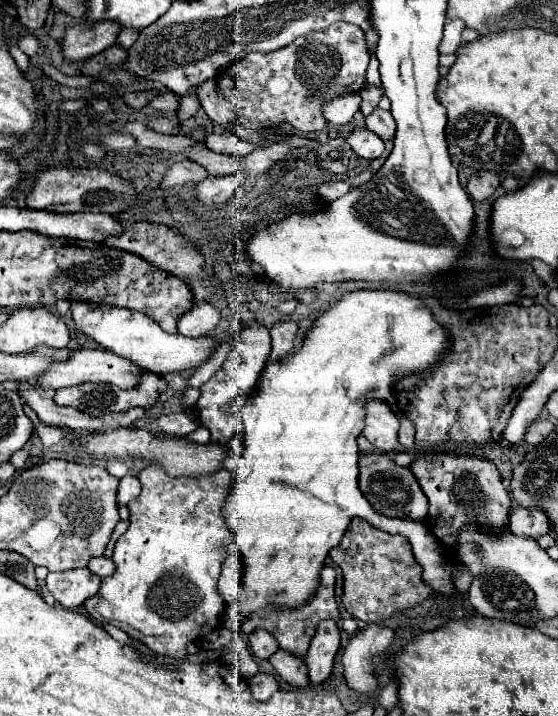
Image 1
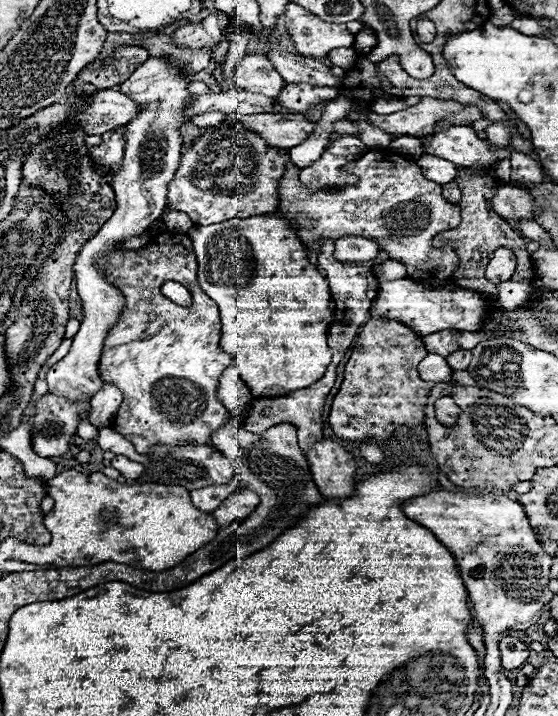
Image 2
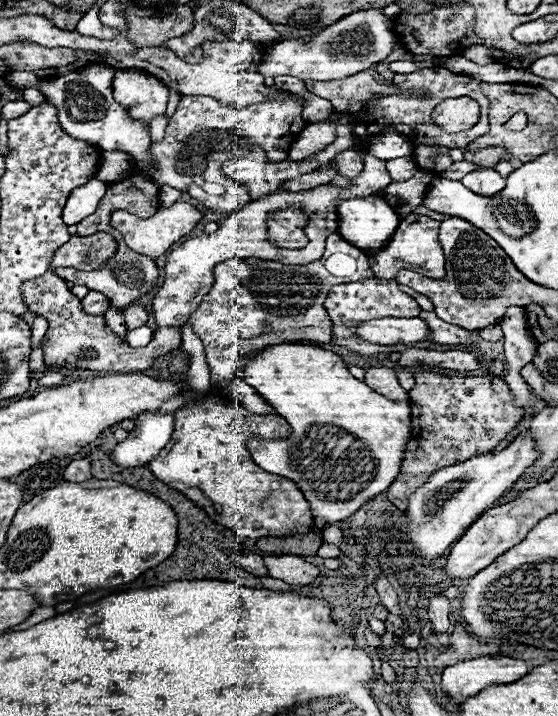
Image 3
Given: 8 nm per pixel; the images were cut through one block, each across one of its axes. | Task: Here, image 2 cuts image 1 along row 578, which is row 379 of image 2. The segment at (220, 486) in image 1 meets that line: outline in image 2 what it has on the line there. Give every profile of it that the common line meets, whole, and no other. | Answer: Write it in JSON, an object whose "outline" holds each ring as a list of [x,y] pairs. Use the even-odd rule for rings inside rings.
{"outline":[[[164,232],[156,236],[152,242],[142,246],[140,250],[124,250],[114,252],[102,258],[96,258],[98,270],[104,272],[104,278],[118,286],[126,298],[126,304],[120,312],[116,326],[108,330],[108,336],[102,346],[100,358],[100,376],[104,382],[114,384],[122,390],[124,400],[120,404],[118,414],[114,416],[112,430],[122,434],[126,440],[134,444],[140,454],[146,454],[154,444],[170,444],[178,440],[192,440],[200,444],[210,444],[212,434],[226,424],[228,412],[216,398],[218,378],[232,364],[232,356],[220,350],[220,318],[218,306],[212,302],[196,282],[196,256],[192,250],[192,240],[180,232]],[[164,282],[180,282],[192,292],[192,306],[184,308],[162,296],[160,288]]]}

